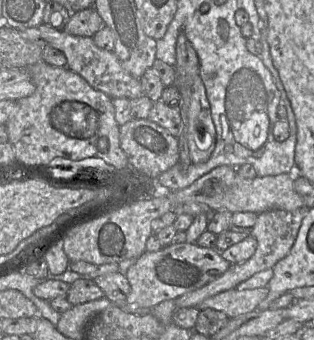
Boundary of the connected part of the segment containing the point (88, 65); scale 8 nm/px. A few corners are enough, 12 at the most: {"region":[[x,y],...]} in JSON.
{"region":[[44,23],[16,29],[60,50],[67,68],[110,98],[144,95],[140,78],[93,37]]}

